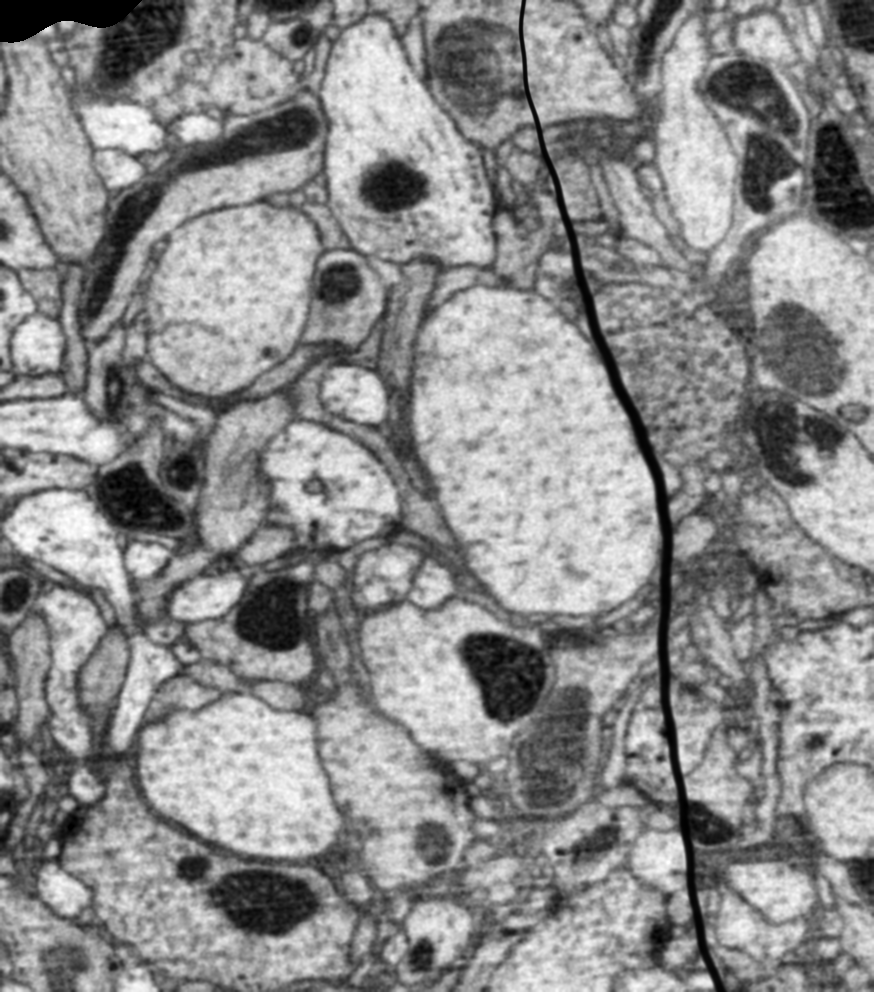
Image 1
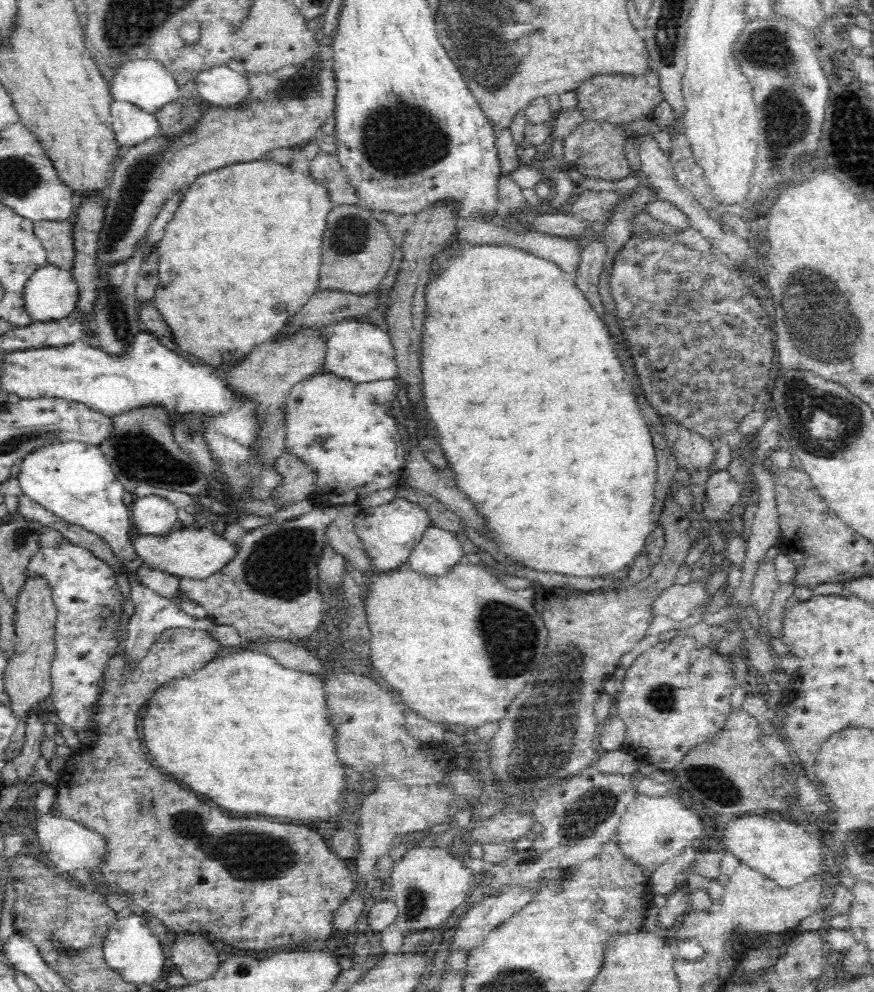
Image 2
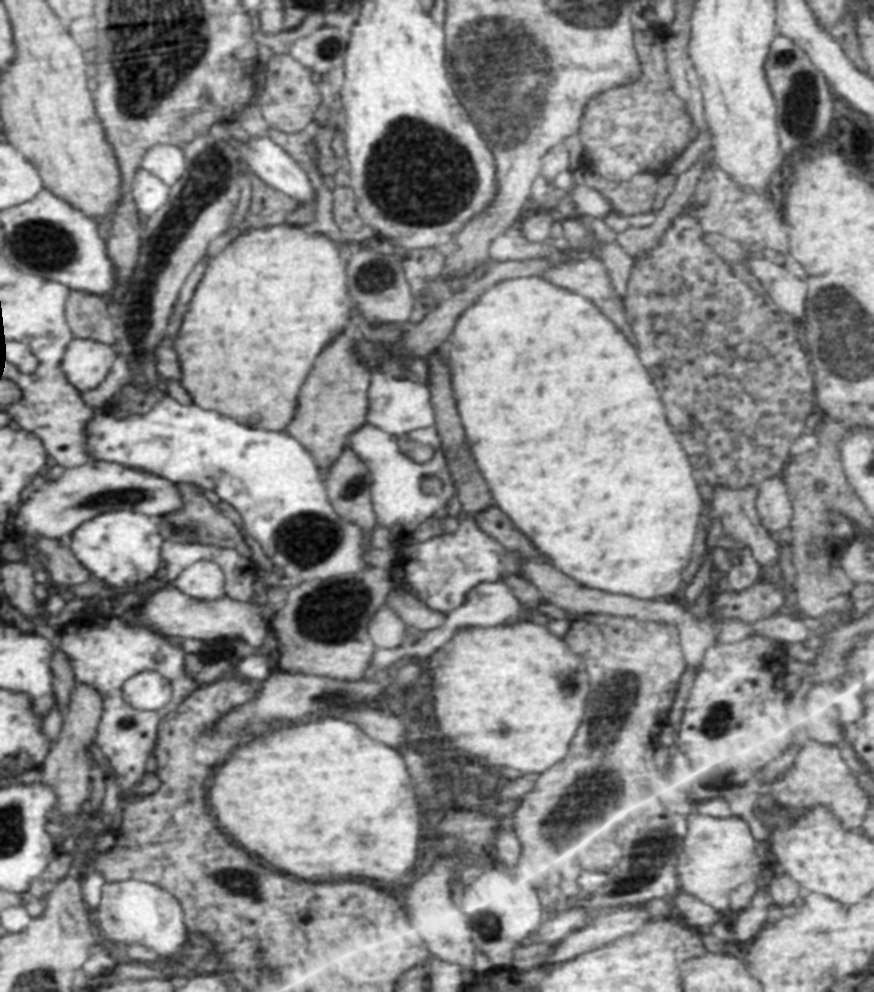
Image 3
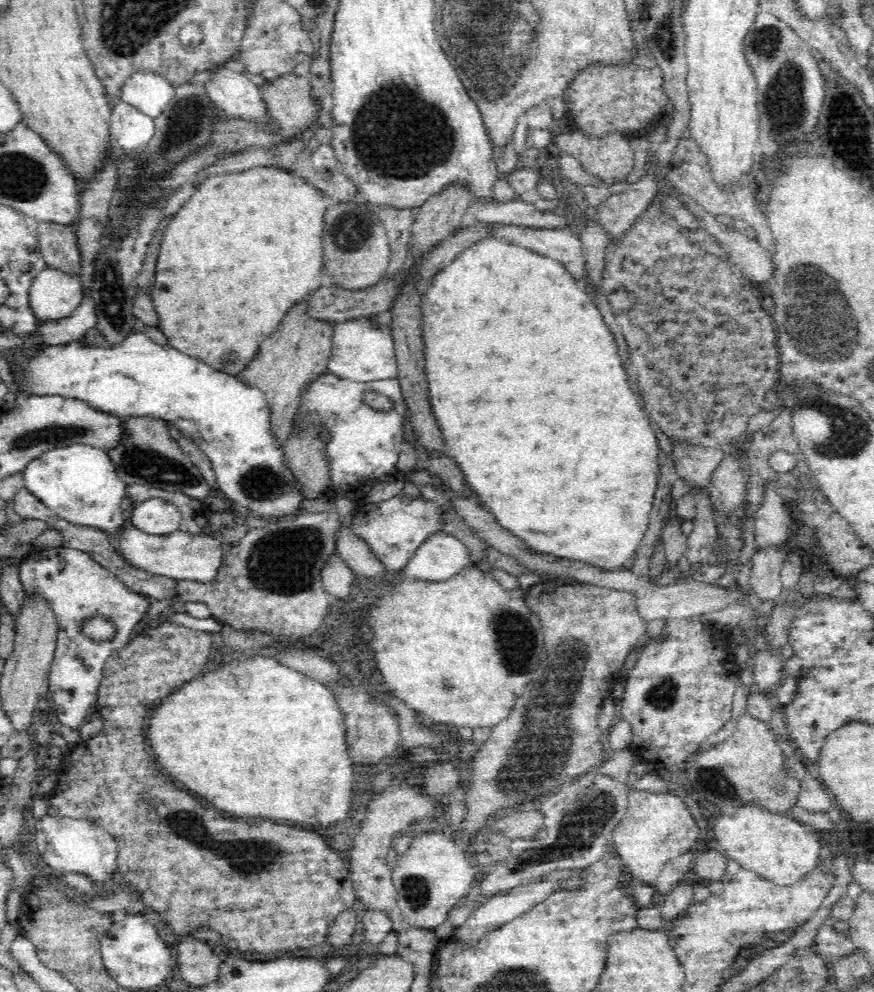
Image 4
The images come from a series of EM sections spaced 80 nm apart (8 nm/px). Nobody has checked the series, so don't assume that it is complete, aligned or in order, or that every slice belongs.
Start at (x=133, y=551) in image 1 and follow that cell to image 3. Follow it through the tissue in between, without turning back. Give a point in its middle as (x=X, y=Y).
(x=204, y=580)

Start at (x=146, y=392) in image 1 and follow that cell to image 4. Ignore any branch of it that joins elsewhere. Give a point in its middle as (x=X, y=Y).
(x=231, y=423)

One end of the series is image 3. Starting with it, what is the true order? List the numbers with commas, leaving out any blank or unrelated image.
3, 4, 2, 1

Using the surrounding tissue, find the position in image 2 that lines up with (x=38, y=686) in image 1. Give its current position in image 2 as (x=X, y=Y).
(x=41, y=634)

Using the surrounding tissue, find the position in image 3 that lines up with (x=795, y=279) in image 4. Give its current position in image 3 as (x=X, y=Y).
(x=822, y=303)

